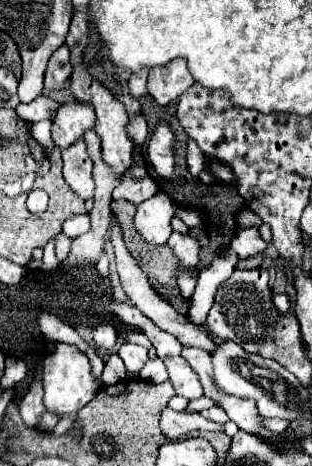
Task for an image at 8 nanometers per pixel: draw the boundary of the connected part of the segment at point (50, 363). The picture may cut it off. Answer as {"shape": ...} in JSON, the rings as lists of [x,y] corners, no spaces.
{"shape":[[[57,343],[52,353],[45,356],[42,368],[43,401],[47,411],[55,413],[57,417],[63,417],[69,413],[77,415],[79,409],[85,407],[97,395],[97,389],[101,389],[101,383],[97,383],[97,379],[93,377],[89,357],[75,345]]]}

